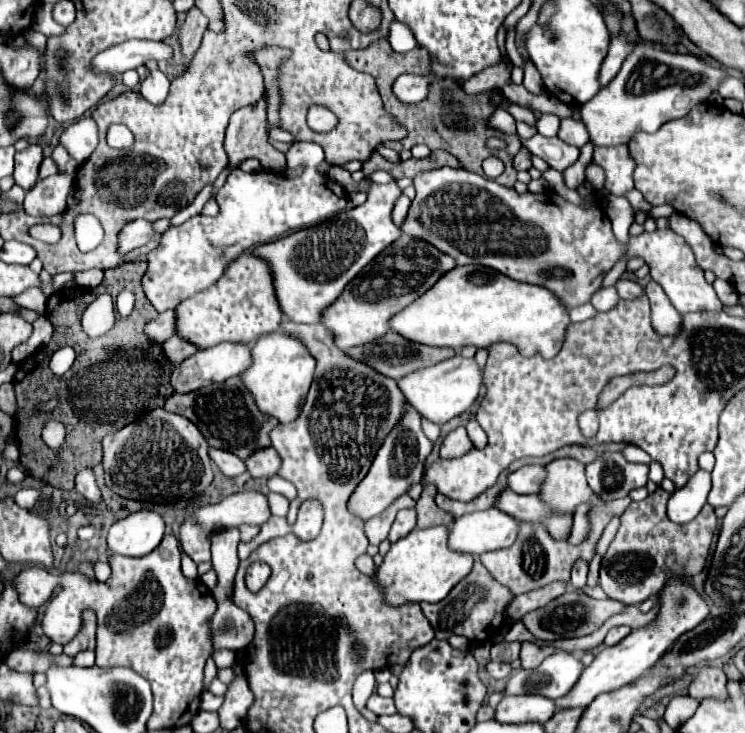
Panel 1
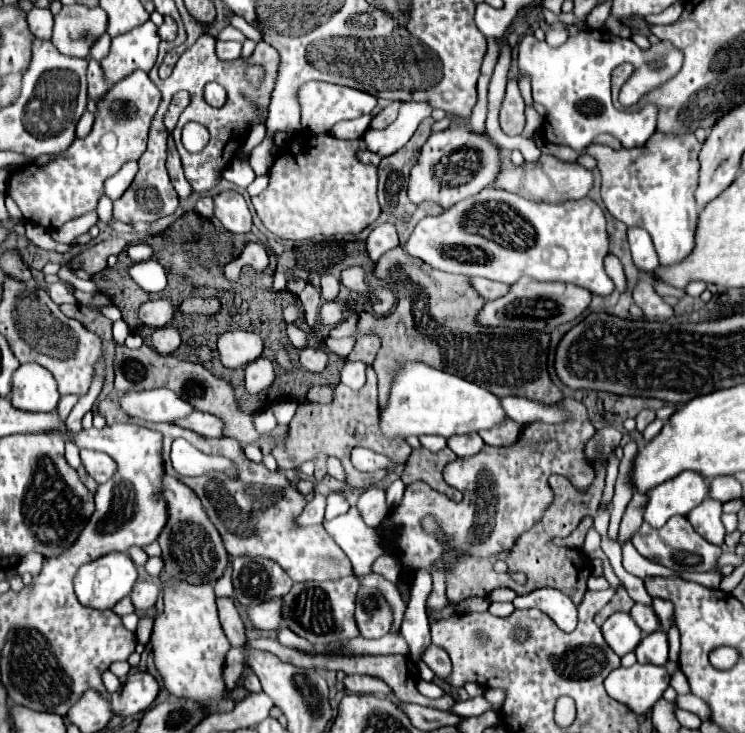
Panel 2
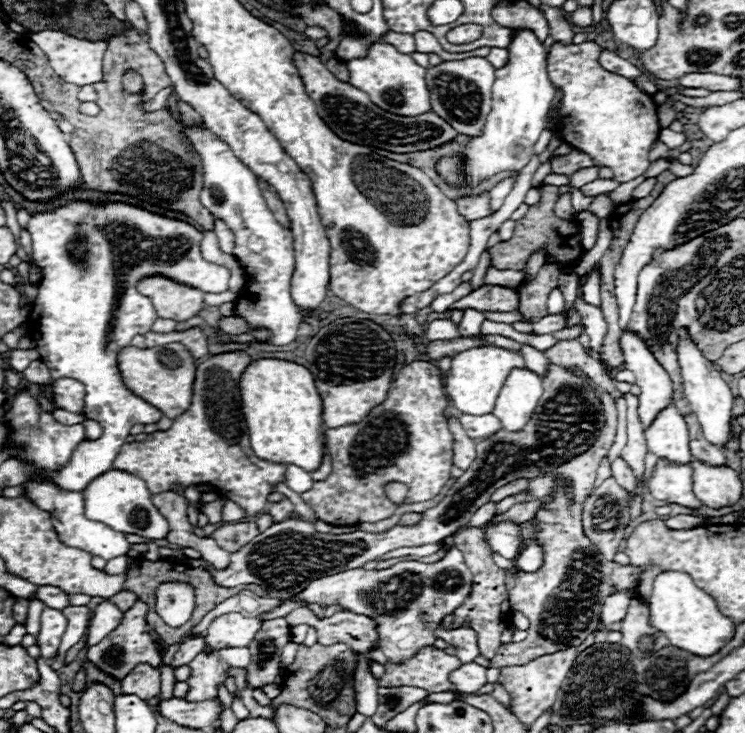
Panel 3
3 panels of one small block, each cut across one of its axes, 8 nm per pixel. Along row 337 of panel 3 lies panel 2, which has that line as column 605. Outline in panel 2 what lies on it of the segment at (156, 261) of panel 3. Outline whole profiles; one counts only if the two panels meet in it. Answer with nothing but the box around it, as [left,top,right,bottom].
[518,30,682,154]

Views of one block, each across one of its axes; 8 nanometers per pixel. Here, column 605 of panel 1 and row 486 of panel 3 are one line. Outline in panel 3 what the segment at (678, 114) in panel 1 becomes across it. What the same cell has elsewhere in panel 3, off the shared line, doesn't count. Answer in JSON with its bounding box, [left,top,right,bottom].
[84,470,170,540]

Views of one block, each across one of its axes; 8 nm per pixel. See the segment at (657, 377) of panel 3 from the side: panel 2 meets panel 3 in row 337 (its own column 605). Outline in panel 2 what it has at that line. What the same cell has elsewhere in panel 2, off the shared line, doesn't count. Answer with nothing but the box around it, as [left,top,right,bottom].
[602,612,642,656]

